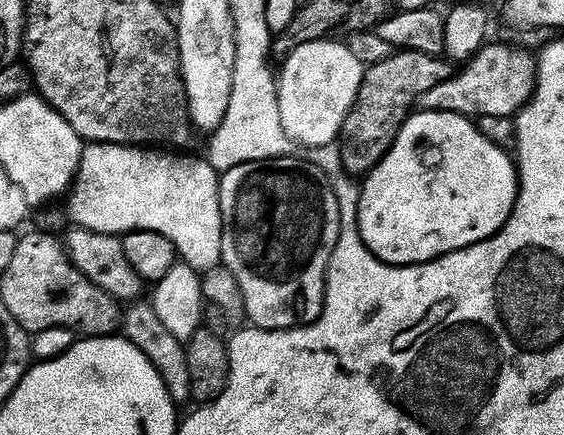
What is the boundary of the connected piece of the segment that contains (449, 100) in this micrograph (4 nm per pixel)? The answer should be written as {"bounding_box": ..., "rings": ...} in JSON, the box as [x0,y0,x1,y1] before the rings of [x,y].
{"bounding_box":[420,41,536,118],"rings":[[[491,41],[482,47],[459,72],[451,73],[448,80],[428,88],[420,99],[421,109],[451,110],[457,114],[475,116],[487,114],[490,118],[506,118],[517,115],[534,93],[536,81],[536,58],[533,53],[518,46],[505,46],[502,42]]]}

